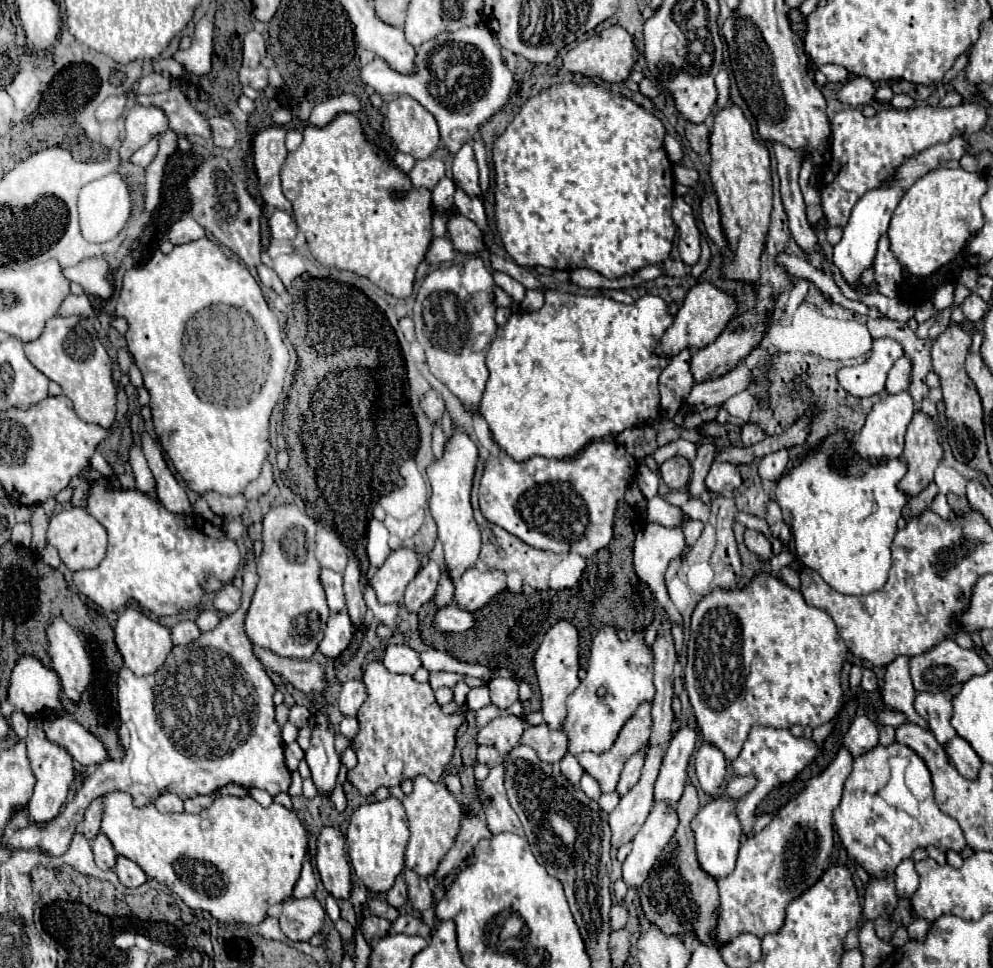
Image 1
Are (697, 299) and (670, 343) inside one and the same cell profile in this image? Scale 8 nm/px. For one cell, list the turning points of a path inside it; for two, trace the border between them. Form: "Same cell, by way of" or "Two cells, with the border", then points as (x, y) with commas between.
Same cell, by way of (689, 306)

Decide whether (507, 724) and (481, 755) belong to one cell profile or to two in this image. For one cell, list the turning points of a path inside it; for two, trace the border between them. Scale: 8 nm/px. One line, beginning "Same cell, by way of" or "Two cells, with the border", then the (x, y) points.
Two cells, with the border (477, 744), (491, 745), (492, 747), (494, 747), (494, 749), (496, 749), (496, 751), (498, 751), (500, 755), (505, 756)

